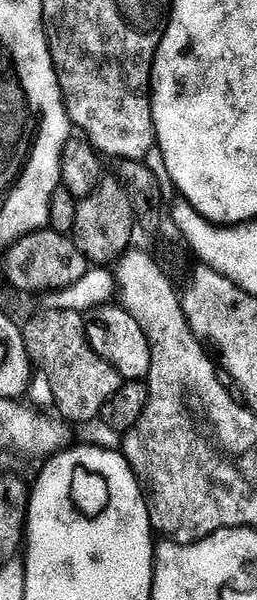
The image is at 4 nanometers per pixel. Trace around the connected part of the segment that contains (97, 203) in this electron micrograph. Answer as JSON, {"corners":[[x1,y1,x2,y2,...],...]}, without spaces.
{"corners":[[115,177,101,178,100,186,88,199,79,200,76,206,76,220,72,223,70,238,88,258,89,264,111,268,133,246,132,226,137,226,136,210,132,208,124,186]]}

